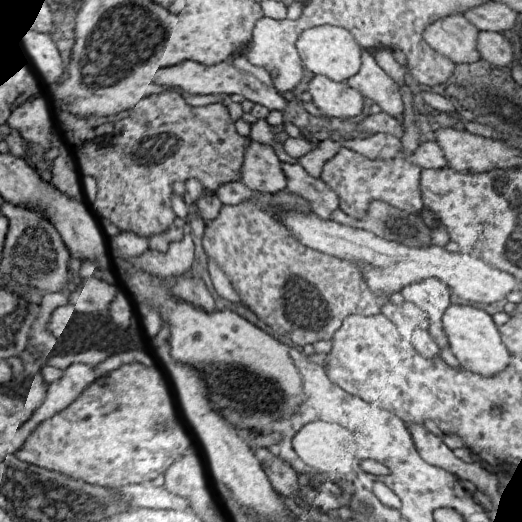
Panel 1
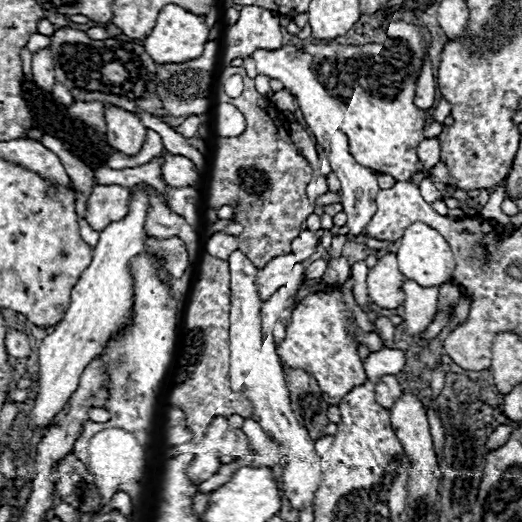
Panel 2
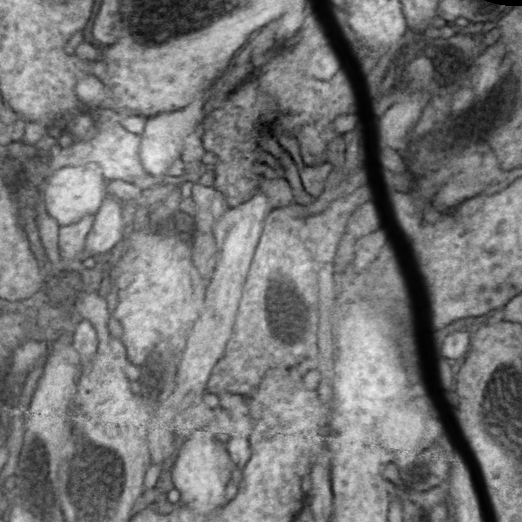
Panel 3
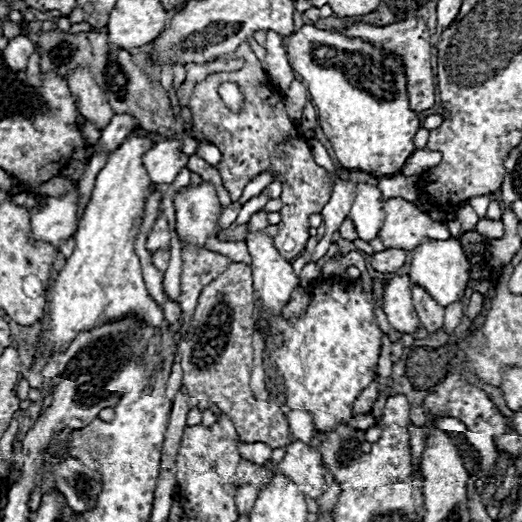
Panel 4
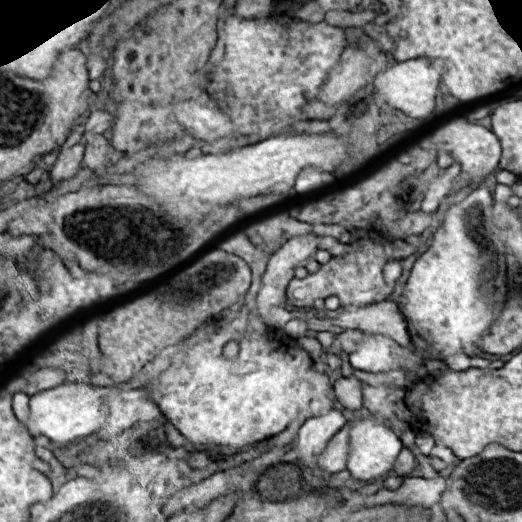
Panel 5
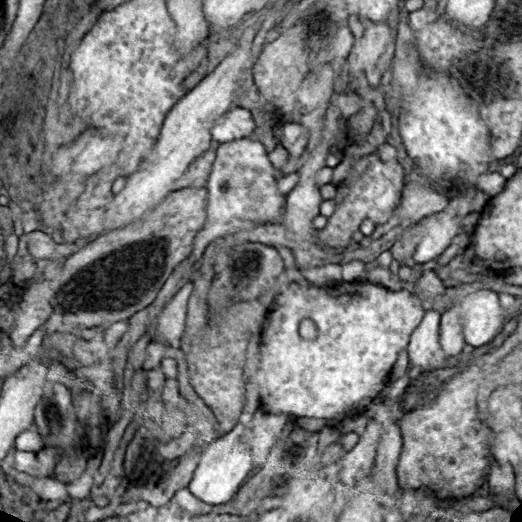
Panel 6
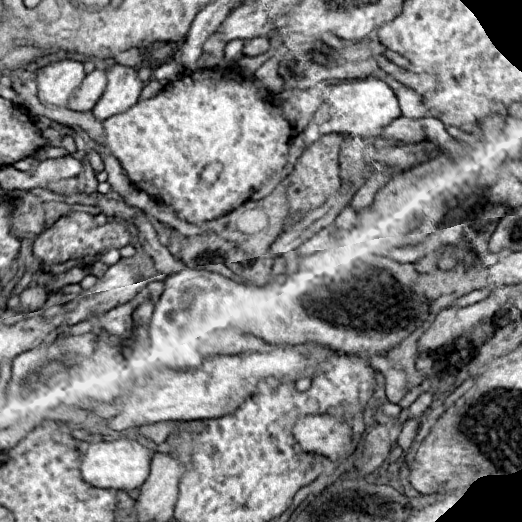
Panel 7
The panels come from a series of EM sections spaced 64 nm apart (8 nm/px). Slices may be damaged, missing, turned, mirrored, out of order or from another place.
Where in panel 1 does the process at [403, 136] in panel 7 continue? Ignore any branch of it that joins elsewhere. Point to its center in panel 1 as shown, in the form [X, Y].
[423, 343]

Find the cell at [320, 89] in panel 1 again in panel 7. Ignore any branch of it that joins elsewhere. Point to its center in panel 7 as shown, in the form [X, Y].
[124, 86]

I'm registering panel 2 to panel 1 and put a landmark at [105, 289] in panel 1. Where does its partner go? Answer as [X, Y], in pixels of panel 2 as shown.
[137, 156]

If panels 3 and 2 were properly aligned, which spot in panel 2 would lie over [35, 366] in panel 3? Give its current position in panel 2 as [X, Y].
[437, 427]

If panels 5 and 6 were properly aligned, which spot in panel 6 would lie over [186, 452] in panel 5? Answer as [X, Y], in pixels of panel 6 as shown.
[331, 428]

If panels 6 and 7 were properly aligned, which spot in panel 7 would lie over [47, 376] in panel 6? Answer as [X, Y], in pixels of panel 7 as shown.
[495, 262]

